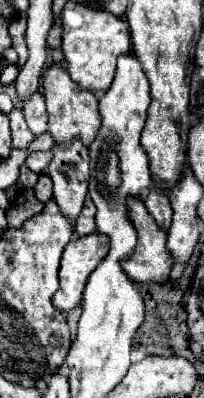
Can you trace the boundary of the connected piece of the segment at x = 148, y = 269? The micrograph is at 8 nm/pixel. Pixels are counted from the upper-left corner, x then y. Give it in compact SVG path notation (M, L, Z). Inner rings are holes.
M133 198L127 202L129 204L129 218L133 220L139 240L137 240L137 248L133 252L131 258L123 260L123 270L127 272L127 276L135 282L153 282L153 284L167 284L171 280L171 270L173 270L173 256L167 250L165 242L167 242L167 232L163 228L159 228L153 220L153 216L147 212L143 200Z

